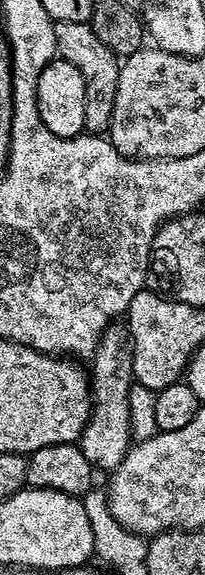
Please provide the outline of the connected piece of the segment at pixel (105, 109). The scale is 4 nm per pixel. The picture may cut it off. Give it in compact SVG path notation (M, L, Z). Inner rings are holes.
M80 21L55 23L54 32L56 33L56 49L58 50L57 58L76 65L76 69L80 69L80 77L84 77L84 125L86 131L90 133L109 132L112 125L112 109L116 105L116 85L120 81L119 56L114 55L112 49L108 49L108 45L104 45L104 41L100 41L100 37L96 37L96 33L89 23L81 23Z

